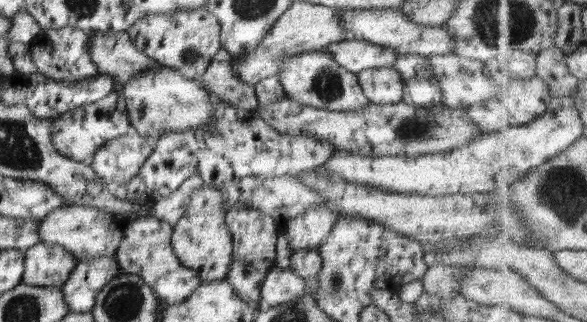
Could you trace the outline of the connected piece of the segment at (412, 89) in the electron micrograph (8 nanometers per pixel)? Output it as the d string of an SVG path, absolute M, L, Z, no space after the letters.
M415 53L400 54L392 67L401 73L401 78L404 80L403 102L425 108L441 102L442 90L439 81L433 74L429 59Z

